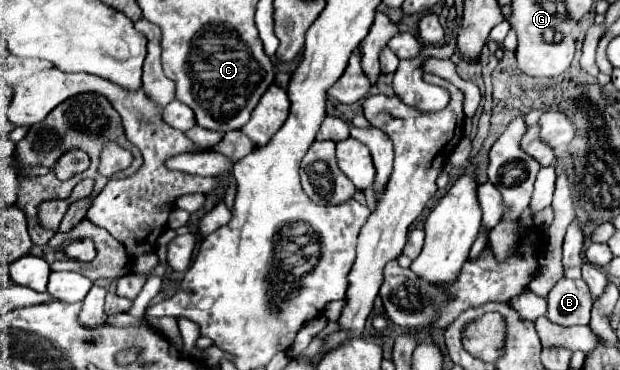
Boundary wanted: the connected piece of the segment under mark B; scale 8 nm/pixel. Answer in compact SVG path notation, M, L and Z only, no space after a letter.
M559 279L547 295L547 319L557 325L589 325L593 297L583 279Z

